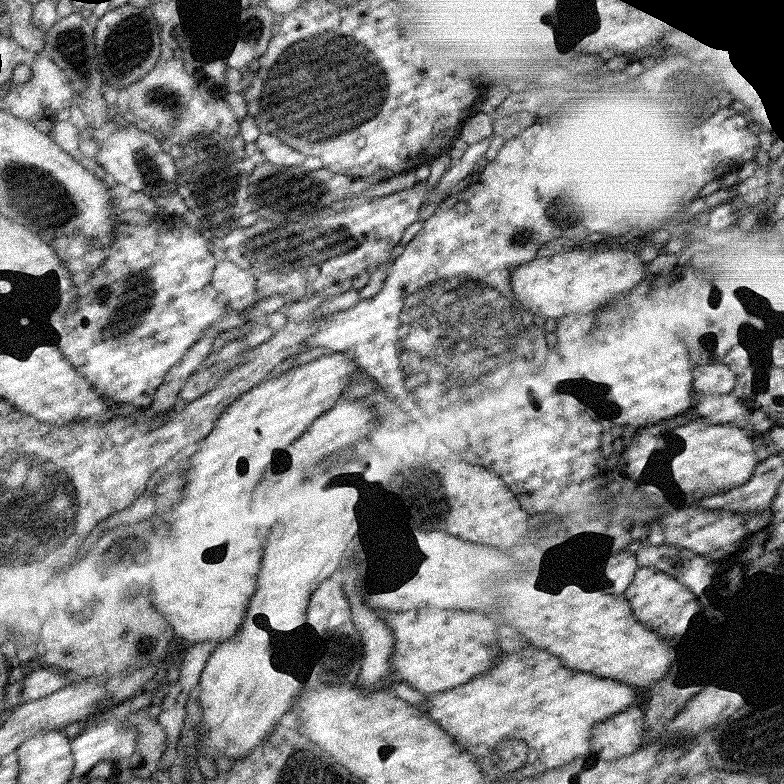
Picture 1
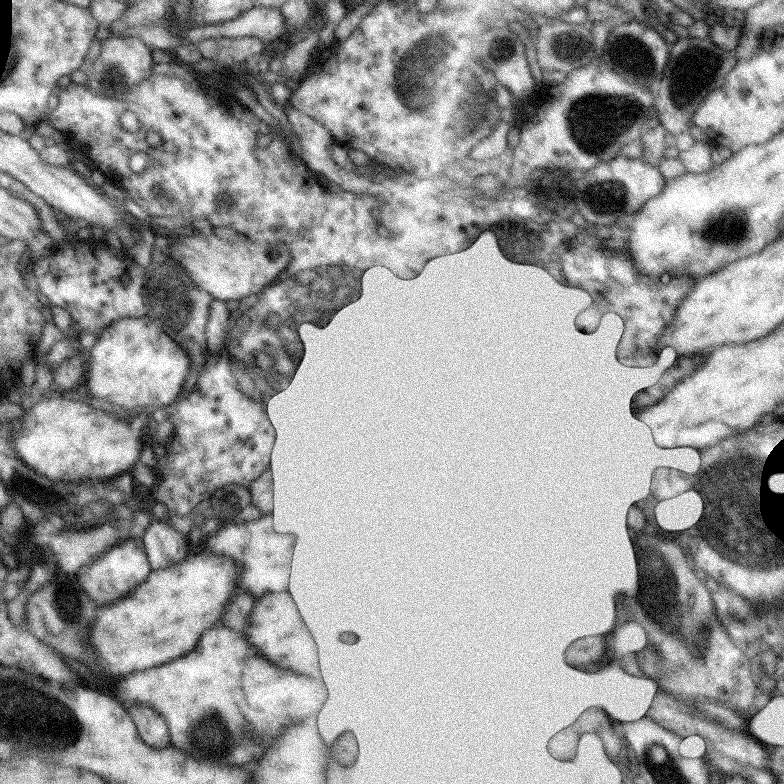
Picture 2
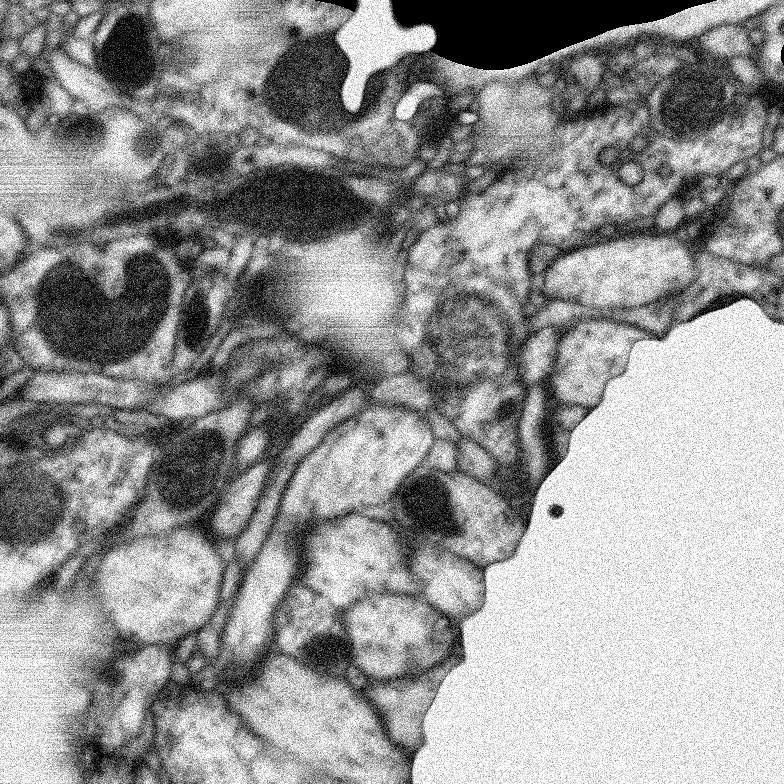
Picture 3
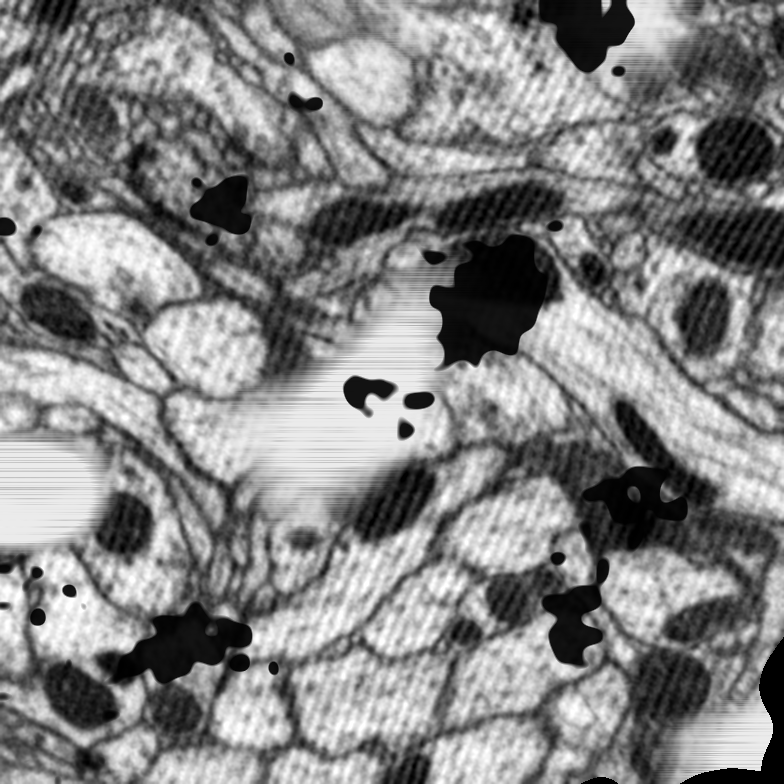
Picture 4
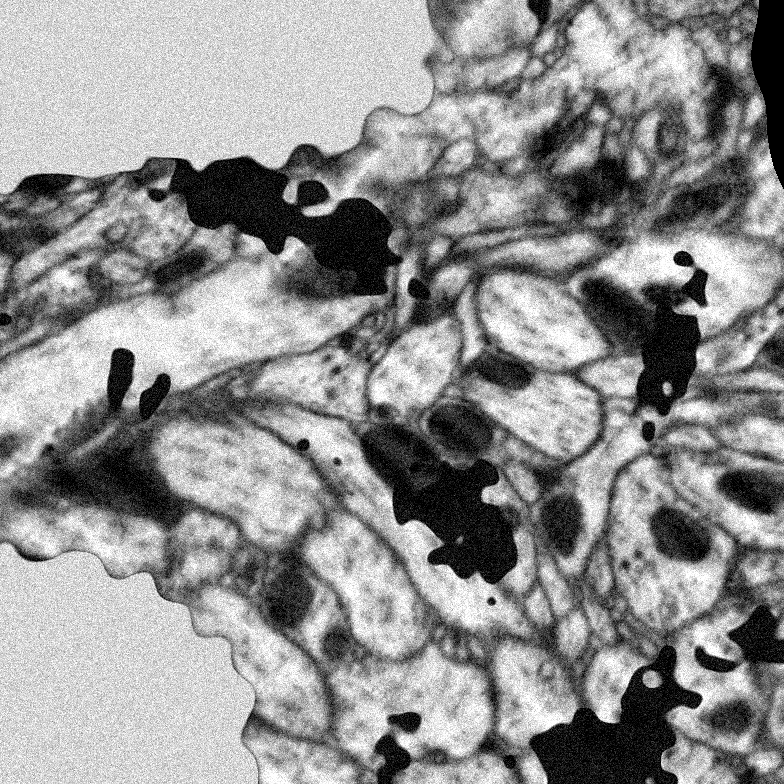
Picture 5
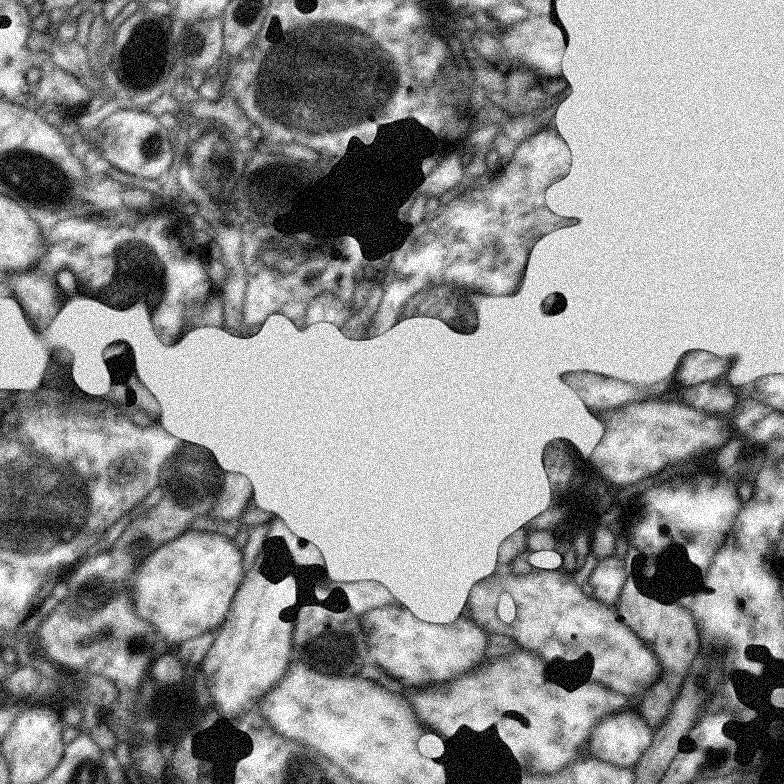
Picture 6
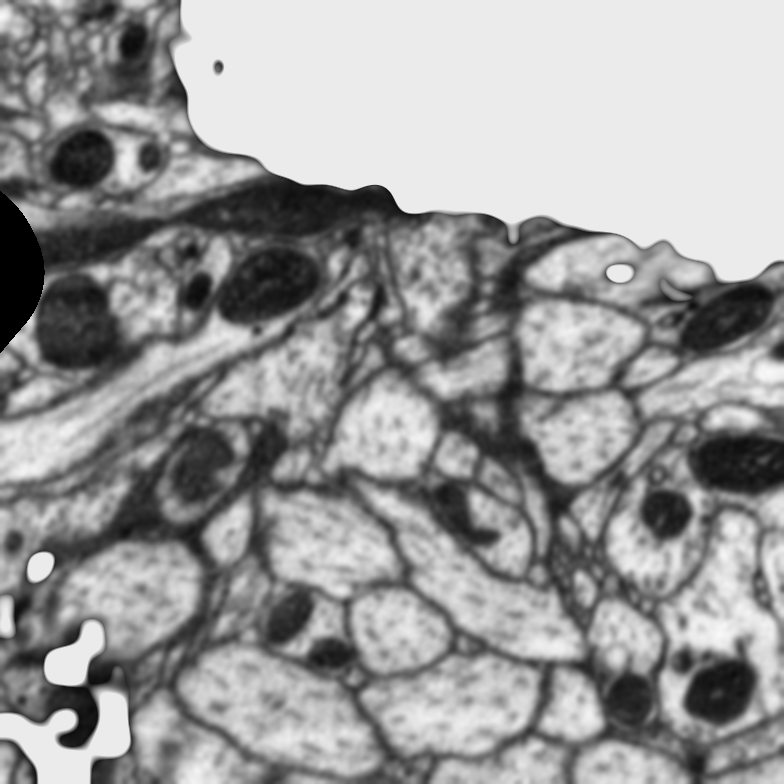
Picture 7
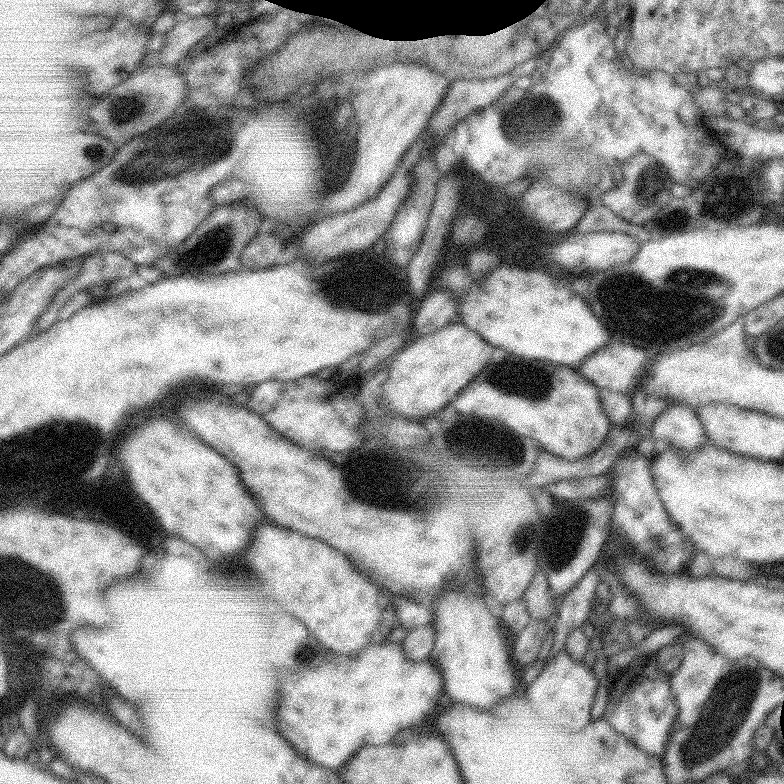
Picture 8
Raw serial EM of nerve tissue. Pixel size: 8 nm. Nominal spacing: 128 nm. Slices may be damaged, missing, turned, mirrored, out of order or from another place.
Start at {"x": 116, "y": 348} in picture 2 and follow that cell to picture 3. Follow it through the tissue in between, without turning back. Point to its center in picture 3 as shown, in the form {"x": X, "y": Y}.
{"x": 602, "y": 364}

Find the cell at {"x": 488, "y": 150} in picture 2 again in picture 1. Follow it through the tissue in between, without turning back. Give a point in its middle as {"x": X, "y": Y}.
{"x": 278, "y": 153}

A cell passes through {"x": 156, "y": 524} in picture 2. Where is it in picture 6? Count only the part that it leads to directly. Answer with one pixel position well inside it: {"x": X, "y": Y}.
{"x": 608, "y": 578}

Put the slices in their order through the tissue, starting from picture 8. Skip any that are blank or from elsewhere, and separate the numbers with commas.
8, 5, 4, 7, 3, 6, 1, 2

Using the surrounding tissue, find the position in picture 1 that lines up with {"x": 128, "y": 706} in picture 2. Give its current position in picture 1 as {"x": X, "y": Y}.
{"x": 657, "y": 723}

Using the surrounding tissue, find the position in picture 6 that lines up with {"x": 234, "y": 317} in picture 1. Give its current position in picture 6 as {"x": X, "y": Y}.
{"x": 238, "y": 313}

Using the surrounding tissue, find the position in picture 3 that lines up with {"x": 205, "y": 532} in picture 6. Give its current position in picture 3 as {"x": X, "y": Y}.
{"x": 199, "y": 530}

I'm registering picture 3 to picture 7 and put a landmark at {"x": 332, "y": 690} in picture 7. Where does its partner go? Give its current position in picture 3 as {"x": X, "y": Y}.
{"x": 325, "y": 683}

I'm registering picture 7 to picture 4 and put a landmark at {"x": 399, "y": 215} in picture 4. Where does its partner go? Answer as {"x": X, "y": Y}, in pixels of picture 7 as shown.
{"x": 365, "y": 207}

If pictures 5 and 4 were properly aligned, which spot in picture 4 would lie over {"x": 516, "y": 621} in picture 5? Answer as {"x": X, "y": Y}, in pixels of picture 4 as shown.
{"x": 289, "y": 630}

